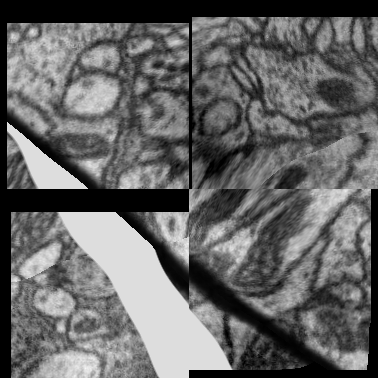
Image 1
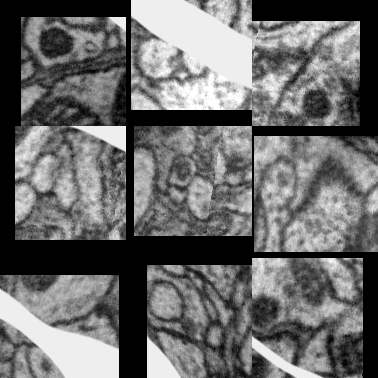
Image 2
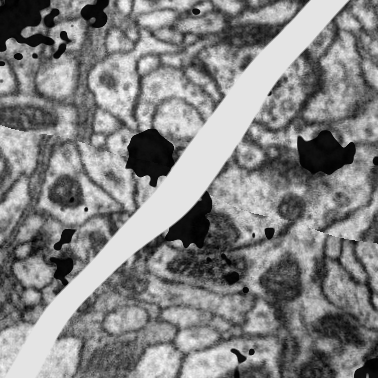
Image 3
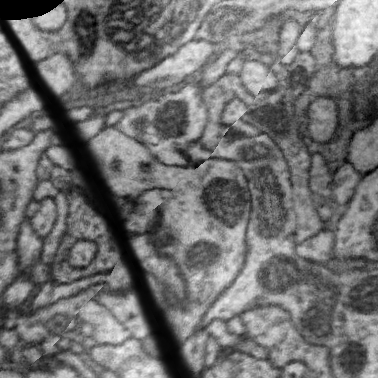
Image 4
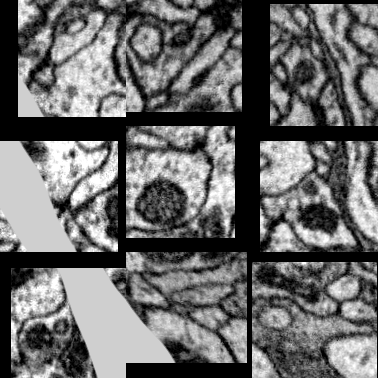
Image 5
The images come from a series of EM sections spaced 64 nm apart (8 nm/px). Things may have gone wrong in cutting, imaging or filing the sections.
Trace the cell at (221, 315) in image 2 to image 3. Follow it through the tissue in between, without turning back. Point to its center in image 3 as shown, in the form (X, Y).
(114, 84)

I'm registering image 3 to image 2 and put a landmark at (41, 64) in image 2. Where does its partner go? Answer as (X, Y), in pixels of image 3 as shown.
(47, 199)

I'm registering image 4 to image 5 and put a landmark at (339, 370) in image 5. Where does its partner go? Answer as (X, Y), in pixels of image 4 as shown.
(373, 43)

